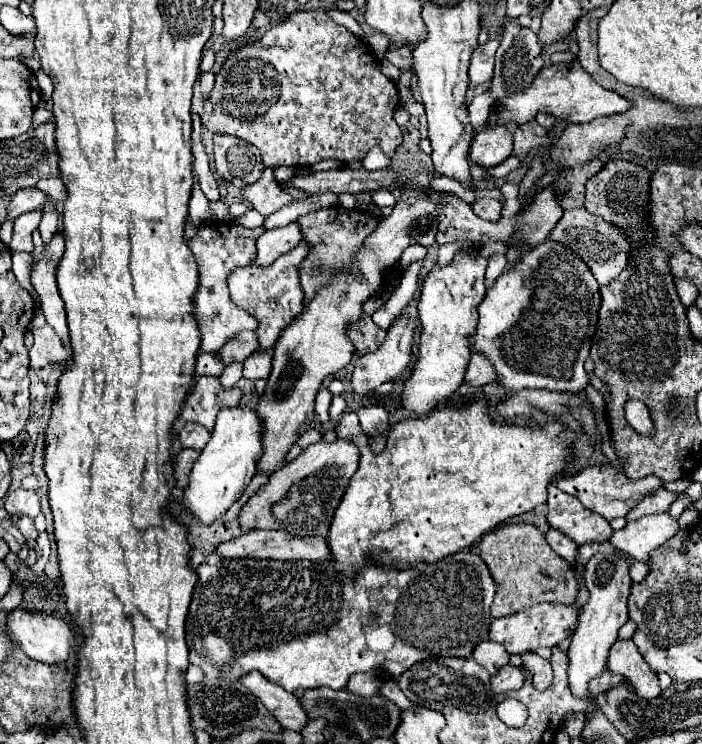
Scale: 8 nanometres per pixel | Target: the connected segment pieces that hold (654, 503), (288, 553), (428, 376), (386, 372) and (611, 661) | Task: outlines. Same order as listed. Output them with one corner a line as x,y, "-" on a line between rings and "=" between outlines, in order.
660,487
660,491
656,491
654,495
642,499
634,509
628,511
626,515
626,521
636,521
638,517
644,517
644,515
652,515
652,513
666,513
670,509
670,505
684,493
670,493
666,491
664,487
=
248,531
226,543
220,543
214,551
214,559
278,559
278,561
330,561
330,549
324,537
290,537
284,531
=
462,249
454,253
450,265
440,267
438,263
426,275
418,299
420,313
420,355
418,363
412,369
410,379
404,383
402,405
412,413
428,413
438,403
444,403
452,397
462,385
468,361
470,361
470,345
466,341
468,335
474,333
478,311
476,307
484,299
486,293
486,265
488,259
482,255
462,255
=
400,315
388,329
386,341
372,353
362,355
360,359
356,359
354,365
354,373
352,373
352,389
358,395
368,395
372,393
376,387
380,387
384,381
394,381
400,373
406,371
408,363
410,363
410,355
412,355
412,345
414,345
414,337
416,337
416,329
418,323
406,315
=
616,639
614,647
610,647
610,655
606,663
610,671
624,675
630,681
630,685
636,689
636,693
642,695
644,699
652,699
660,695
658,679
644,663
632,639

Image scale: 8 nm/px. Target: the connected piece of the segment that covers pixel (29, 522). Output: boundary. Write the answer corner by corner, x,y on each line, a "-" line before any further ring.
21,514
21,517
17,520
17,527
27,540
34,541
38,537
38,531
34,527
34,519
32,517

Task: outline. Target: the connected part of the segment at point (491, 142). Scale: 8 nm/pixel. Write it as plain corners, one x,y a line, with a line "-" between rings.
486,127
474,135
470,159
482,167
494,167
512,155
512,131
508,127

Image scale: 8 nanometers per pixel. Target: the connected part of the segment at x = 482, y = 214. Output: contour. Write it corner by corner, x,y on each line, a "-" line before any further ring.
478,199
470,205
474,209
474,213
480,217
480,219
486,219
486,221
498,221
500,219
500,211
502,211
502,203
496,201
496,199

